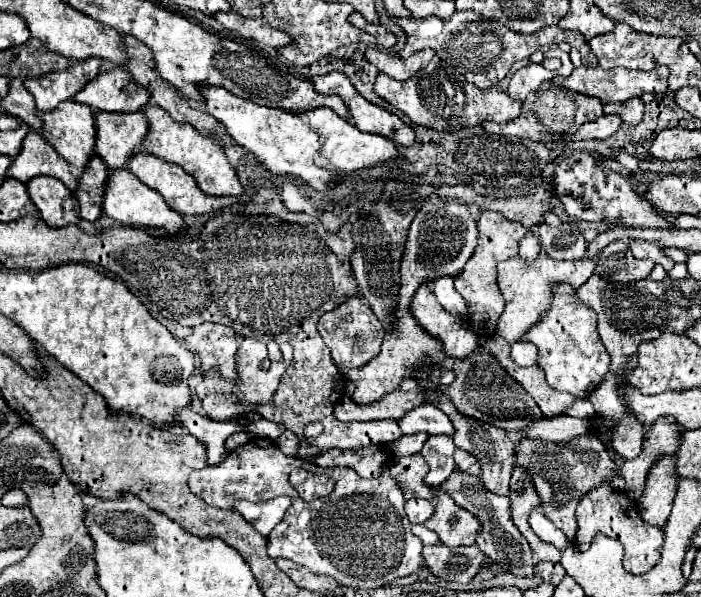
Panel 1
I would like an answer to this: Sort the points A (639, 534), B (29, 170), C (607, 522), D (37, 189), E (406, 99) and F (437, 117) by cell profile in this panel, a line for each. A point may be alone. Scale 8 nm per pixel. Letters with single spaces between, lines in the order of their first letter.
A C
B
D
E F

